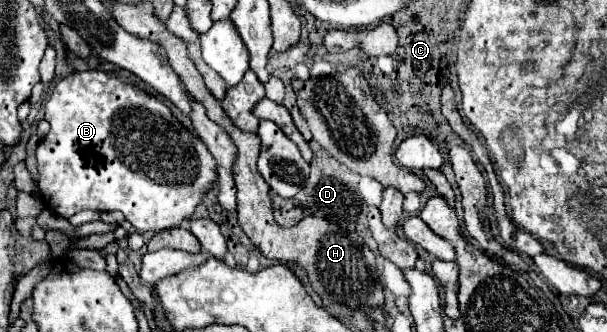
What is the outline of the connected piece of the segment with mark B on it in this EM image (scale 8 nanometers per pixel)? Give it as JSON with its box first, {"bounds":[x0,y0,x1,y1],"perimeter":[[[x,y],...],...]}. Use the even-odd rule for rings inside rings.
{"bounds":[36,70,216,232],"perimeter":[[[86,70],[86,72],[74,72],[66,78],[62,78],[46,106],[44,106],[44,112],[46,112],[46,120],[50,122],[50,132],[46,138],[40,140],[38,148],[36,148],[36,158],[38,158],[38,172],[40,172],[40,194],[42,194],[42,200],[46,204],[46,208],[50,208],[52,212],[64,216],[64,218],[70,218],[74,216],[76,212],[82,212],[82,210],[98,210],[98,212],[112,212],[112,210],[120,210],[124,214],[124,218],[138,230],[138,232],[146,232],[146,230],[164,230],[164,228],[172,228],[172,226],[178,226],[182,220],[190,218],[194,208],[200,204],[202,196],[212,188],[216,186],[216,172],[214,172],[214,158],[206,152],[206,146],[192,134],[188,132],[170,112],[170,108],[154,98],[152,94],[144,92],[142,88],[134,86],[134,84],[128,84],[124,80],[120,80],[118,76],[110,76],[102,70]]]}

